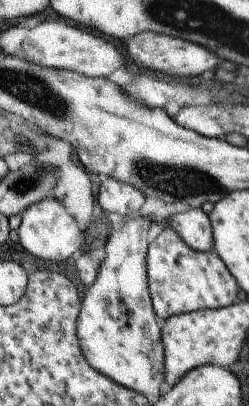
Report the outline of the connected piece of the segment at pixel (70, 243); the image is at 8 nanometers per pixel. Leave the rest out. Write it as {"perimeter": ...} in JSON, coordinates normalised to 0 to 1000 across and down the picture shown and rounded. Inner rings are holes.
{"perimeter":[[[185,485],[76,525],[72,608],[185,643],[261,643],[329,618],[345,574],[313,559],[313,544],[225,490]]]}

